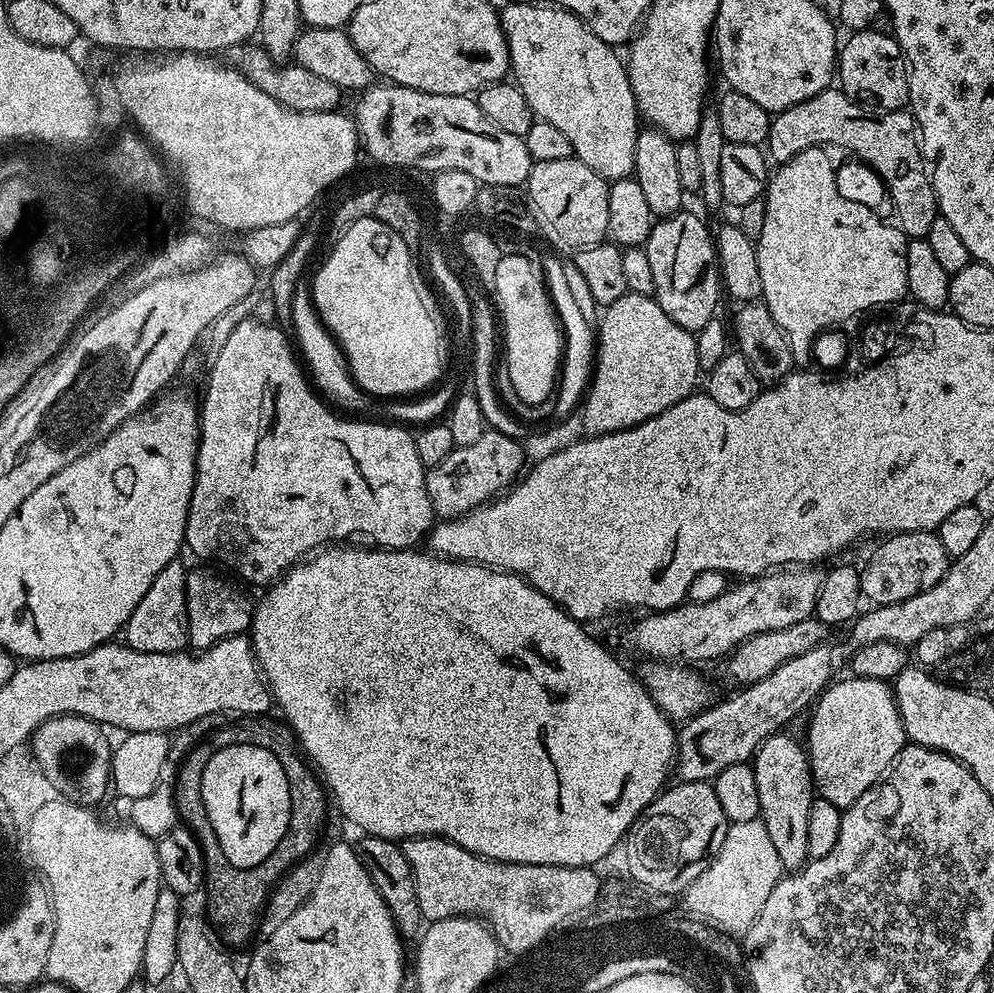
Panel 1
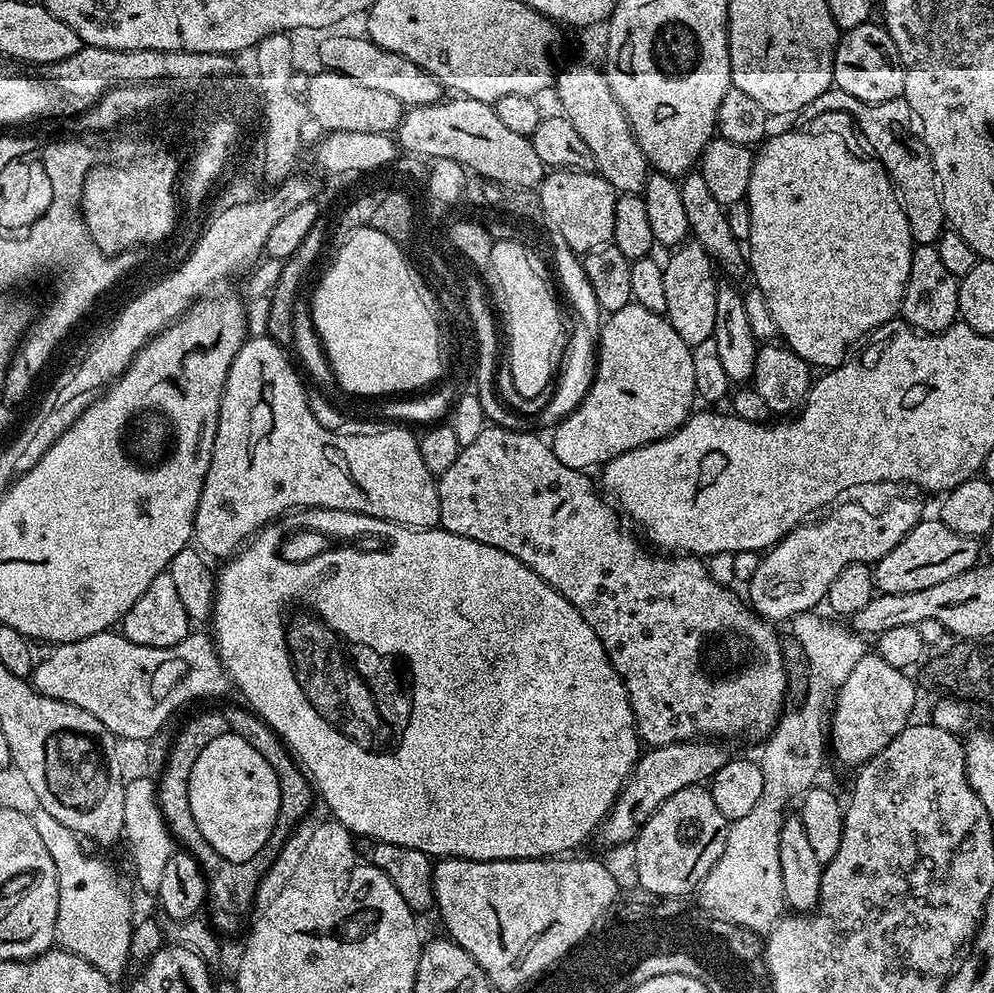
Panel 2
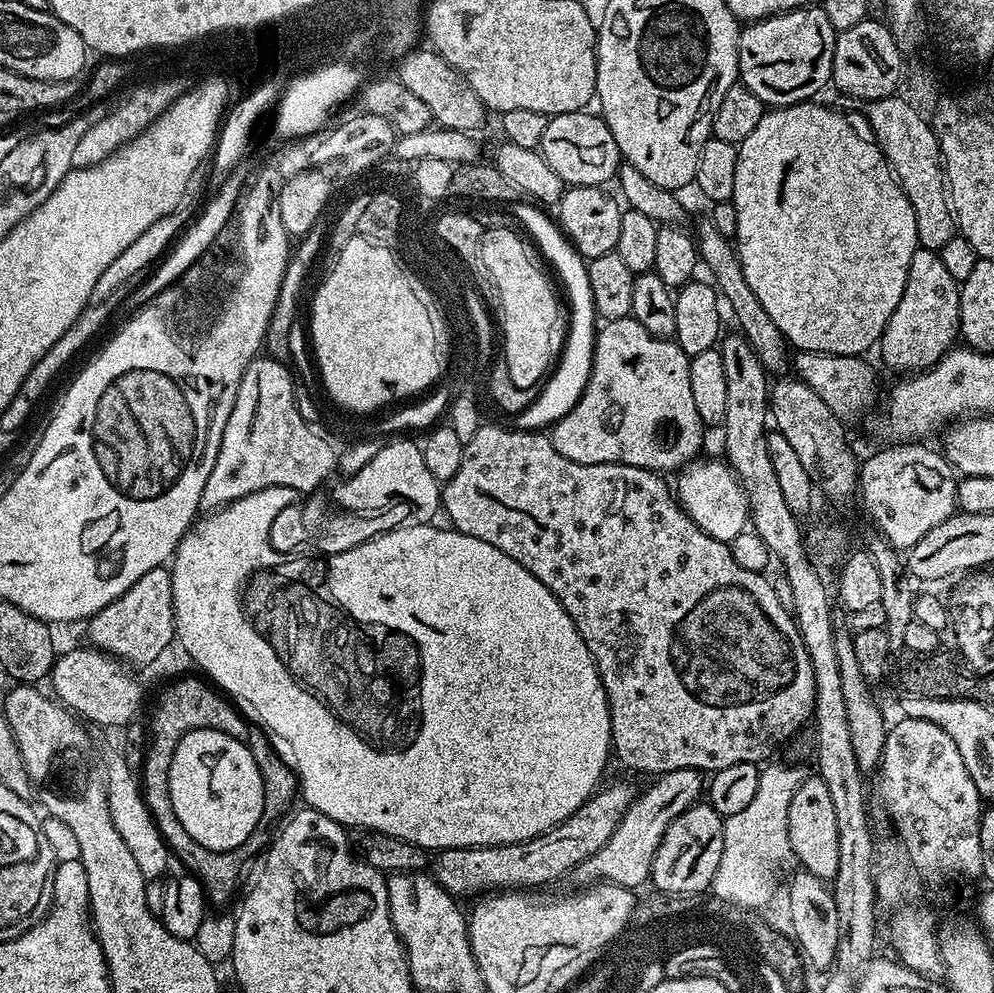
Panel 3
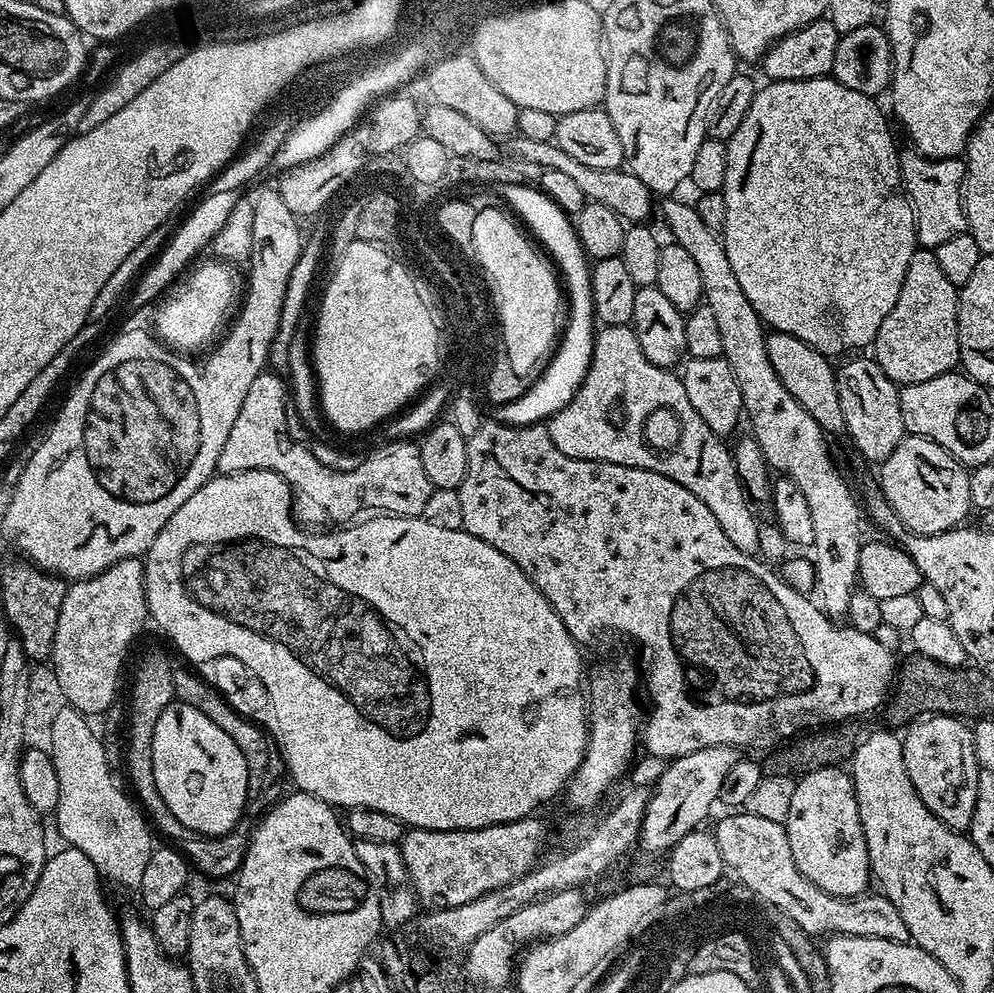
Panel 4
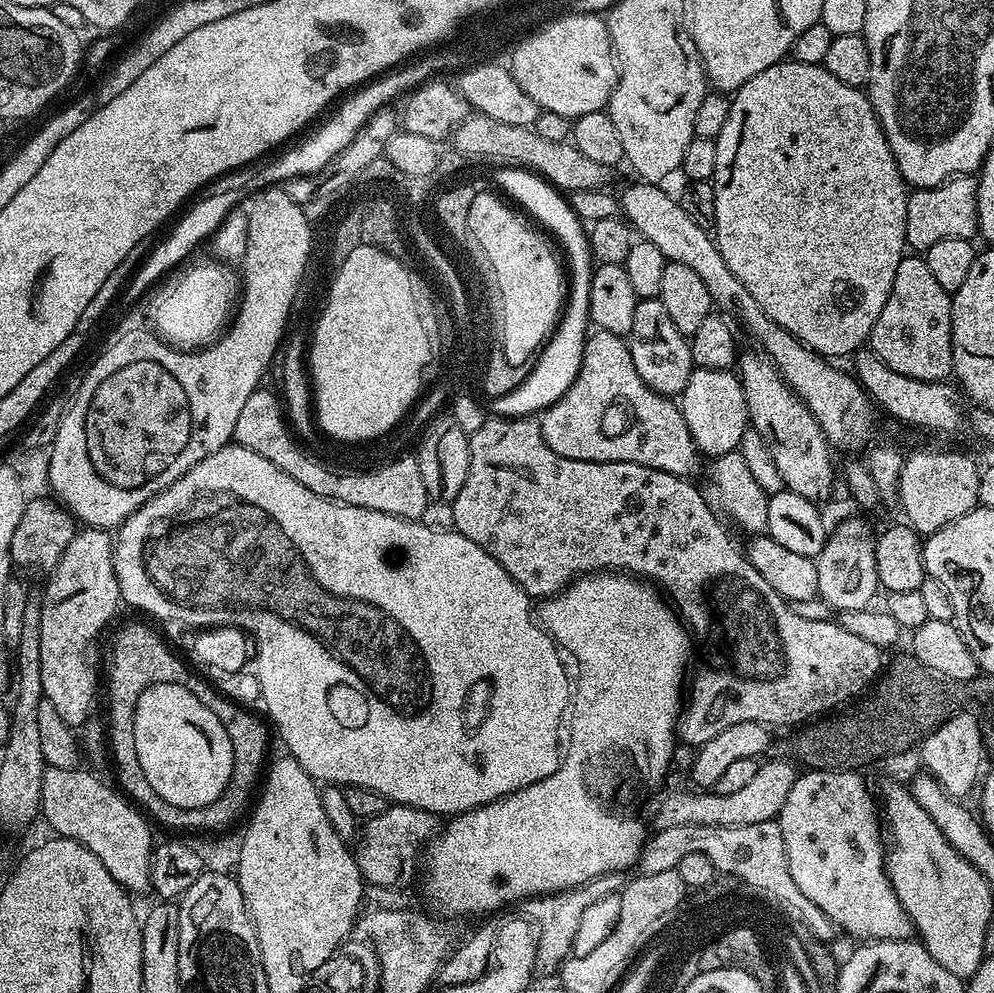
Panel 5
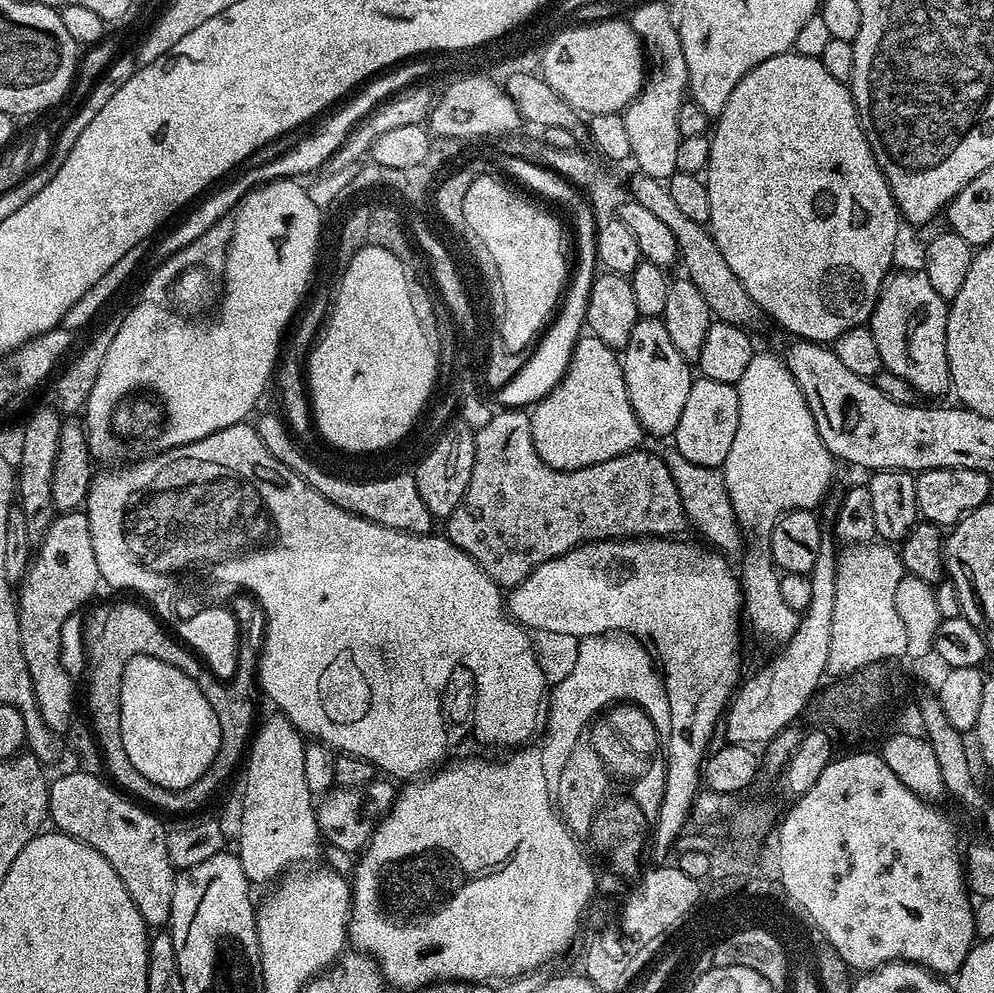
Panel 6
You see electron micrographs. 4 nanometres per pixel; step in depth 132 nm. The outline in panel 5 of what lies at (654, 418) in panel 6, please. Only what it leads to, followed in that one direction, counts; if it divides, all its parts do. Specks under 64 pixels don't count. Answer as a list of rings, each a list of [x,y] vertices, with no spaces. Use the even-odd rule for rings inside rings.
[[[637,299],[634,326],[626,337],[626,343],[634,358],[634,370],[638,370],[642,382],[646,382],[646,386],[658,394],[669,398],[679,397],[694,367],[692,349],[689,337],[683,336],[678,326],[670,322],[670,314],[666,314],[666,306],[662,306],[660,299]]]

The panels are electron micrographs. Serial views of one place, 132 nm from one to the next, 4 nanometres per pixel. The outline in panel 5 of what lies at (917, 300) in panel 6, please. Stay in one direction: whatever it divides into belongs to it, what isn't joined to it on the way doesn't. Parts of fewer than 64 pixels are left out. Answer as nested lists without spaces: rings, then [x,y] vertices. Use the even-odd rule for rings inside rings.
[[[908,254],[898,262],[886,306],[874,322],[870,348],[890,370],[911,380],[947,381],[953,375],[952,297],[938,286],[923,255]]]

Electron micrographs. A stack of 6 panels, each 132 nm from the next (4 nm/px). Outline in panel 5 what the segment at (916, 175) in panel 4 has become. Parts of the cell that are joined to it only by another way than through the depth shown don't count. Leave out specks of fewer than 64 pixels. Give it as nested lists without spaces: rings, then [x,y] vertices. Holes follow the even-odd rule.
[[[953,176],[937,188],[917,188],[909,191],[906,206],[906,244],[913,253],[927,253],[934,242],[942,238],[972,240],[978,232],[977,177]]]

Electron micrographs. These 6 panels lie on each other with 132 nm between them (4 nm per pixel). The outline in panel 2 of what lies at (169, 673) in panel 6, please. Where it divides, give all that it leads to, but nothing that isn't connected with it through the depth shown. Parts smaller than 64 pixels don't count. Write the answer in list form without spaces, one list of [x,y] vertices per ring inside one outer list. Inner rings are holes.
[[[228,731],[222,733],[210,746],[198,754],[188,779],[190,814],[198,822],[198,830],[222,858],[230,862],[246,863],[276,829],[280,813],[280,787],[278,774],[270,762],[246,742],[246,738]]]

